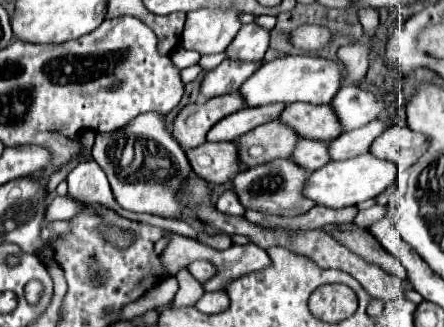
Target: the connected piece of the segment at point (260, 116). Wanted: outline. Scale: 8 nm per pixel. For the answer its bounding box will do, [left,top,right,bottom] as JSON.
[208,103,284,141]

